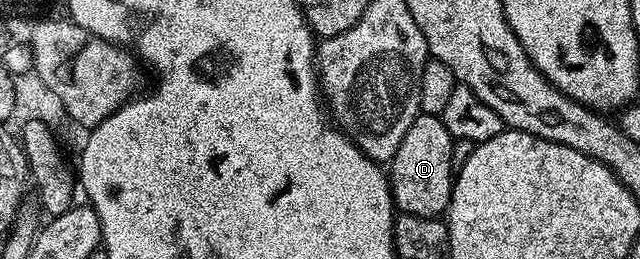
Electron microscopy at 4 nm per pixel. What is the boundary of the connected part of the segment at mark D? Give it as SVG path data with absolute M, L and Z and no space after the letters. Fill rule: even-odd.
M421 113L407 127L399 151L395 151L387 176L393 188L393 203L401 213L420 217L441 217L449 208L453 194L455 171L451 167L451 147L454 137L449 134L440 116Z

